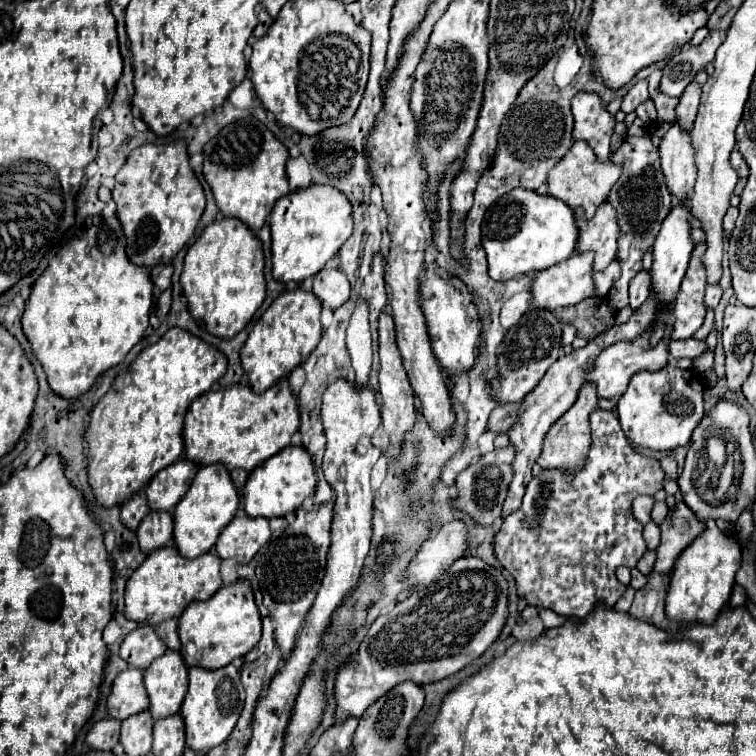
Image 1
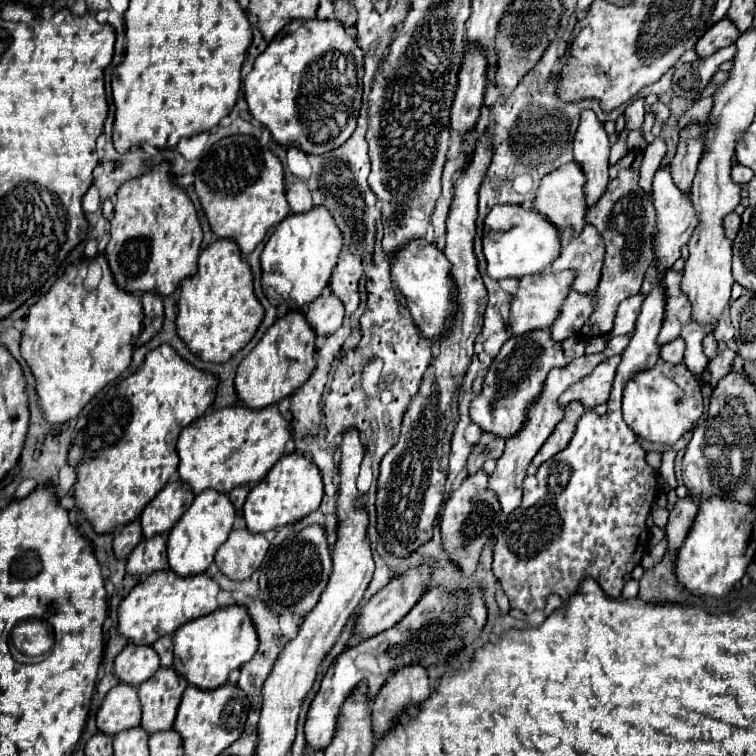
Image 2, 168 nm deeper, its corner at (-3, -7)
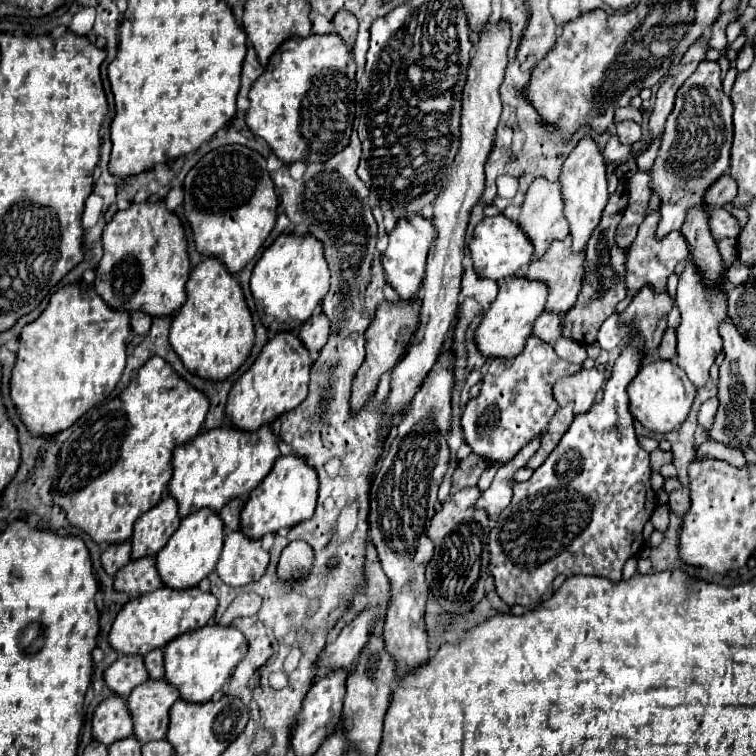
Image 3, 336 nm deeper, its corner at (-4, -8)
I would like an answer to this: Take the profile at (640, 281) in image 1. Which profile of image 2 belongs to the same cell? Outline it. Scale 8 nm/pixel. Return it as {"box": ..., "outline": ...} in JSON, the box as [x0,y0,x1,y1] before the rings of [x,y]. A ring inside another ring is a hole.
{"box":[610,293,644,337],"outline":[[[638,293],[638,295],[632,295],[632,297],[628,297],[626,301],[620,303],[616,319],[614,319],[614,327],[610,331],[610,337],[630,335],[634,331],[634,323],[636,323],[636,317],[640,313],[642,301],[644,301],[644,295]]]}

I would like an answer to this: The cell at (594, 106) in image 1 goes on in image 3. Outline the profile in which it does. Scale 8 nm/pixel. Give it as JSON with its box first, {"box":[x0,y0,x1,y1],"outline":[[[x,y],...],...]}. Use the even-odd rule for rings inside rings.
{"box":[559,136,609,252],"outline":[[[585,136],[579,140],[579,144],[573,148],[569,158],[563,164],[563,172],[559,178],[563,186],[563,198],[565,198],[565,218],[571,224],[571,236],[573,236],[573,250],[579,252],[587,246],[587,238],[591,236],[591,230],[599,224],[601,212],[607,206],[609,192],[607,192],[607,166],[603,158],[603,150],[597,146],[597,142],[591,136]]]}

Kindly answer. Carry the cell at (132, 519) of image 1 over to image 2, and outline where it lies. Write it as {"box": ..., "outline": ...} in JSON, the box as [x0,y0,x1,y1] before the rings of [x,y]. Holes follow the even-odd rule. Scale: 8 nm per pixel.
{"box":[112,521,142,559],"outline":[[[134,521],[134,523],[126,525],[124,529],[116,531],[114,541],[112,541],[114,557],[116,557],[116,559],[126,559],[140,541],[142,541],[142,533],[140,533],[138,521]]]}

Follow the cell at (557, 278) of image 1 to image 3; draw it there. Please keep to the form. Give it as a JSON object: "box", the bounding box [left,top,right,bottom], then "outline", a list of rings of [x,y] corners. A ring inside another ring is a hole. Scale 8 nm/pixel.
{"box":[475,276,549,358],"outline":[[[513,276],[509,280],[501,280],[499,296],[491,304],[491,308],[485,312],[483,322],[479,324],[477,334],[475,334],[479,352],[487,358],[489,356],[505,356],[505,358],[517,356],[523,350],[527,338],[531,336],[535,320],[545,310],[547,294],[549,294],[547,284],[539,280],[529,280],[525,276]]]}

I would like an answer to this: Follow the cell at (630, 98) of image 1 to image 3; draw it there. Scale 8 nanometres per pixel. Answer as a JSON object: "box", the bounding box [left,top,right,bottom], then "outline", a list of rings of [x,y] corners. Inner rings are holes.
{"box":[617,120,643,144],"outline":[[[623,120],[617,124],[617,136],[623,144],[635,144],[637,140],[643,138],[641,134],[641,126],[633,120]]]}

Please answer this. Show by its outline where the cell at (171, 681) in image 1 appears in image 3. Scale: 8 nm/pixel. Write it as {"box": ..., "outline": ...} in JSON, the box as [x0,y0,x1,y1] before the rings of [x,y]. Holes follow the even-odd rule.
{"box":[127,678,179,742],"outline":[[[149,678],[127,696],[129,714],[133,718],[133,734],[139,742],[163,740],[169,728],[169,710],[179,700],[179,690],[167,680]]]}

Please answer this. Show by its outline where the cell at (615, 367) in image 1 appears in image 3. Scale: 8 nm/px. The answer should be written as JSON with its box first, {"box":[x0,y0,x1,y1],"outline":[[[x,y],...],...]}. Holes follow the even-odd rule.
{"box":[553,368,605,414],"outline":[[[583,368],[579,374],[571,378],[563,378],[553,386],[555,400],[559,406],[565,406],[567,402],[575,404],[575,414],[585,414],[597,396],[597,392],[605,386],[605,368]]]}

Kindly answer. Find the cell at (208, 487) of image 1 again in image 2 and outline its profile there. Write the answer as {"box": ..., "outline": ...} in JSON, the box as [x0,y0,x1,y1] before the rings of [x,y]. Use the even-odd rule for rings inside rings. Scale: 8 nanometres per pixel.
{"box":[166,489,234,577],"outline":[[[206,489],[200,495],[196,495],[190,509],[182,515],[182,519],[168,533],[166,549],[168,549],[170,569],[182,577],[204,573],[214,561],[216,549],[228,539],[232,531],[232,523],[234,523],[234,505],[230,503],[228,495],[218,493],[214,489]]]}

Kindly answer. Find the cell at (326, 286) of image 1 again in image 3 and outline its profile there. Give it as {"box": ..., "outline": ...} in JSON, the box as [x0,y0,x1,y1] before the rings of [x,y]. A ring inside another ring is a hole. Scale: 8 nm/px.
{"box":[299,312,331,354],"outline":[[[323,312],[313,314],[307,322],[303,322],[299,330],[299,338],[303,340],[305,348],[313,354],[325,346],[325,342],[329,340],[329,334],[331,334],[331,322]]]}

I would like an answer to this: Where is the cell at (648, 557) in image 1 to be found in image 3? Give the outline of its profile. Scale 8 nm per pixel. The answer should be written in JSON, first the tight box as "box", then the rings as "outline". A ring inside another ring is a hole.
{"box":[651,506,669,528],"outline":[[[659,506],[651,516],[651,524],[655,528],[667,528],[667,518],[669,518],[669,508],[667,506]]]}

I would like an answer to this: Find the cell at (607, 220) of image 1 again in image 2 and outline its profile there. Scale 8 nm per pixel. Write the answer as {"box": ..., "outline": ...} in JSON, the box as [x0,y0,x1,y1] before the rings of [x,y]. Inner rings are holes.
{"box":[550,225,604,293],"outline":[[[586,225],[576,239],[572,239],[572,229],[560,231],[560,253],[550,265],[550,271],[572,269],[574,291],[594,293],[600,281],[602,263],[604,263],[604,239],[592,225]]]}

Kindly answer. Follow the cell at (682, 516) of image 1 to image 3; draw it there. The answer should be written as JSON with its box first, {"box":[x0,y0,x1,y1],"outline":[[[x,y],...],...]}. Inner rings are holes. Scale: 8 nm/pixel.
{"box":[669,490,691,518],"outline":[[[681,490],[681,492],[673,492],[669,494],[669,506],[671,506],[671,512],[677,516],[677,518],[683,518],[691,506],[691,498],[689,498],[689,492],[687,490]]]}

